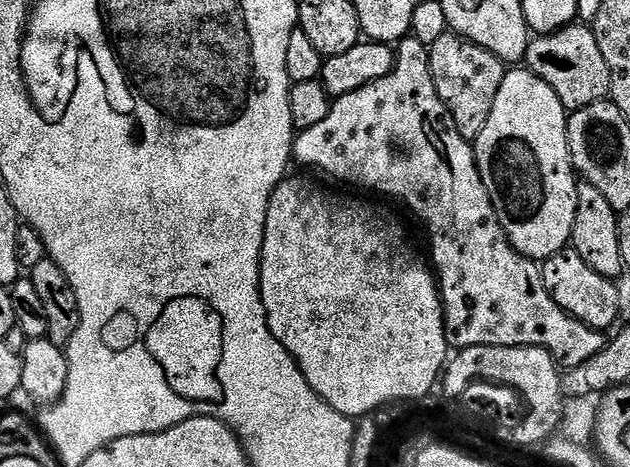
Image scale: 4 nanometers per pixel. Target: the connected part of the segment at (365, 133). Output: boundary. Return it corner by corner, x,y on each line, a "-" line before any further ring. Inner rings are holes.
407,35
397,42
395,52
395,65
392,71
382,79
376,79
358,90
352,91
337,98
331,104
328,111
328,119
321,123
316,123
316,127
308,127
301,130
294,139
293,160
302,165
315,165
322,173
327,173
330,177
335,177
338,181
347,181
350,185
359,185
362,189
375,189
378,193
387,193
390,197
395,197
398,201
403,201
420,220
426,224
426,233
430,236
430,257
429,264
432,266
432,272
437,280
438,288
442,295
442,310
446,320
446,343
447,346
455,350
467,349
468,347
480,347
481,345
491,345
492,347
520,347
521,345
531,345
537,349
547,349
554,356
563,370
572,367
580,367
584,359
592,359
596,351
600,351
606,346
608,340
607,334
601,329
593,329
584,323
580,323
576,318
569,317
565,311
548,295
548,287
544,287
544,279
539,262
531,261
530,258
520,255
510,245
506,238
506,232
500,227
496,207
492,207
492,199
488,195
488,187
484,187
482,176
478,170
478,161
474,157
474,146
471,142
463,139
456,132
456,123
452,123
452,115
448,107
440,99
436,91
436,83
432,83
432,71
430,70
430,50
424,43
420,43
412,35

